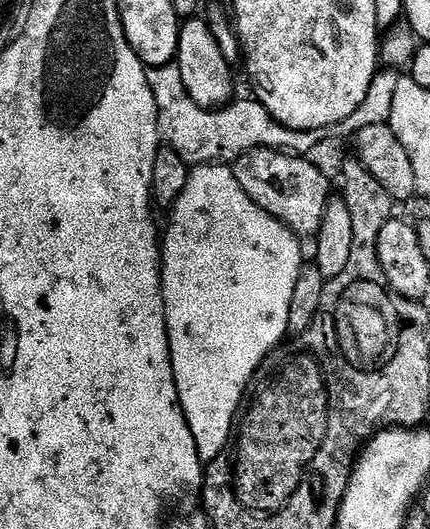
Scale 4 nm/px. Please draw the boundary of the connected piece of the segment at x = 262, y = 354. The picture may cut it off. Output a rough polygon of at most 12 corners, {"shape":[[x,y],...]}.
{"shape":[[229,166],[160,239],[174,394],[199,460],[283,342],[299,236]]}

